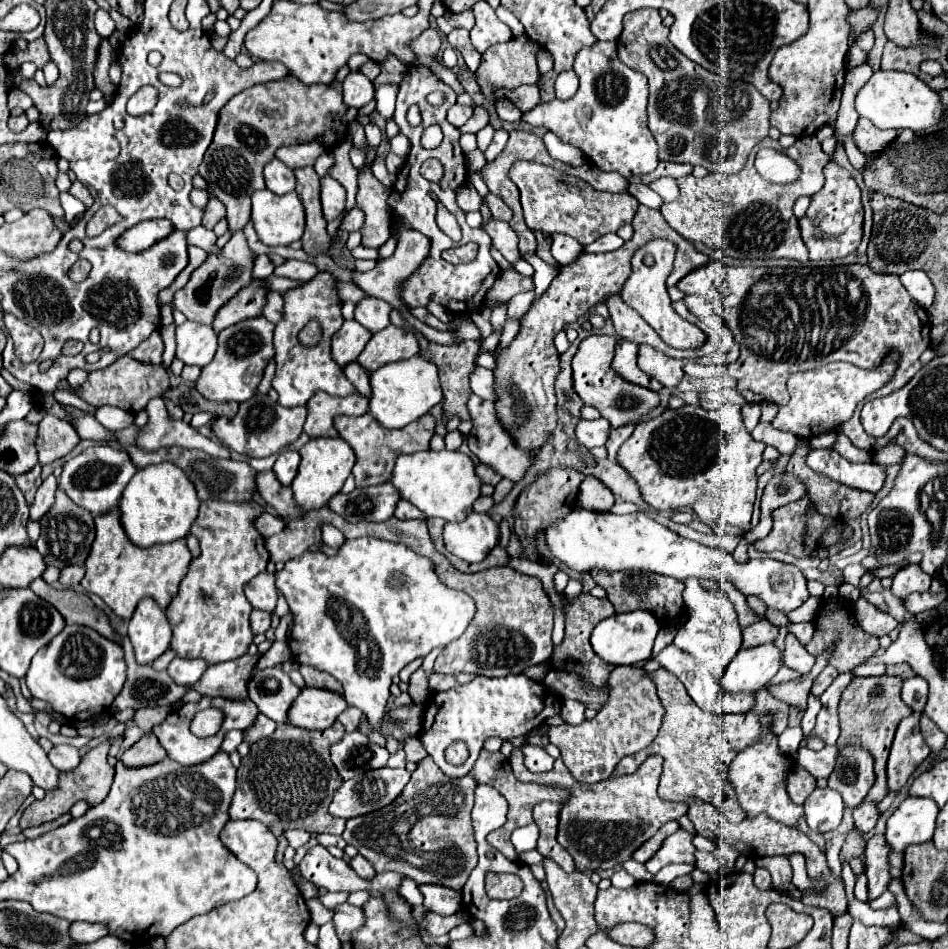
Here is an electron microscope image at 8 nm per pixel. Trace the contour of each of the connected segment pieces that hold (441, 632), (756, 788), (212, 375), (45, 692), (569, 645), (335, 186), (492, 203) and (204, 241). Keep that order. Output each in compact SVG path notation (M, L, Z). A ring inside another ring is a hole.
M369 536L345 542L339 548L339 554L333 558L321 552L303 552L301 556L291 558L285 568L277 572L277 590L287 598L289 608L295 614L295 628L291 632L289 646L291 652L297 654L297 662L335 676L345 688L347 704L357 706L367 714L367 720L373 726L369 738L381 746L385 746L385 738L379 726L383 724L383 712L389 700L389 686L393 676L397 676L401 668L405 668L415 658L429 654L437 646L447 646L449 642L463 636L475 616L473 598L465 592L443 586L433 570L431 560L415 554L405 544ZM335 612L363 612L365 638L355 638L353 646L353 640L341 632Z
M769 712L759 714L759 722L761 722L759 740L735 756L735 760L729 764L727 780L735 788L737 802L749 818L767 814L771 820L783 822L787 826L797 826L797 822L805 818L805 812L803 812L803 806L795 804L787 792L787 776L795 768L793 758L779 750L777 736L773 734L773 728L771 728L771 714Z
M249 318L235 326L219 332L219 348L211 364L207 364L201 372L195 388L209 400L217 402L243 402L255 394L257 384L263 378L263 370L269 360L275 356L273 346L273 324L265 318Z
M65 626L45 648L41 648L25 676L33 698L45 700L67 720L91 720L103 714L125 684L125 652L123 648L87 626Z
M579 594L577 600L567 602L565 604L565 638L561 642L561 646L555 646L553 650L553 658L551 658L551 666L555 670L569 670L569 672L577 672L583 678L587 678L587 682L595 684L595 686L603 686L609 678L609 674L613 672L615 666L607 664L605 660L601 660L593 650L591 650L591 632L595 628L597 622L609 618L615 614L615 608L611 606L611 602L607 598L593 598L591 594Z
M329 176L321 178L321 204L325 220L339 218L345 208L345 188Z
M489 194L489 196L487 196L487 204L489 204L491 212L493 212L493 218L503 220L503 222L509 222L509 220L513 218L513 212L509 210L509 206L507 206L499 196Z
M203 226L191 228L191 230L187 232L187 242L203 248L203 250L209 252L209 254L221 254L221 248L217 246L217 236L213 234L213 230L207 230L207 228L203 228Z

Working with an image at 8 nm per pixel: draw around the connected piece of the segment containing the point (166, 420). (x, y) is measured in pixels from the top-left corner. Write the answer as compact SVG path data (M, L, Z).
M153 398L145 410L149 414L149 420L143 428L139 428L139 434L133 442L137 448L145 452L155 452L159 448L179 446L203 450L213 458L229 458L229 450L223 444L203 436L185 420L173 420L165 408L163 398Z

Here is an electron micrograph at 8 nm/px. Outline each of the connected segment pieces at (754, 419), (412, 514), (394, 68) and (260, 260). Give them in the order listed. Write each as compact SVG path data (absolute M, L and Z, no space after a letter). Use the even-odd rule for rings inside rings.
M747 404L741 412L743 412L743 424L745 424L745 428L751 432L751 430L757 426L759 416L761 416L759 404Z
M399 500L397 508L395 508L395 518L399 518L399 520L415 520L415 518L423 518L423 514L415 506L411 506L407 500Z
M389 54L380 65L381 74L373 81L375 89L385 83L399 85L405 76L404 73L408 70L407 67L392 54Z
M257 256L255 262L253 262L253 278L267 278L269 274L273 274L273 264L267 256Z

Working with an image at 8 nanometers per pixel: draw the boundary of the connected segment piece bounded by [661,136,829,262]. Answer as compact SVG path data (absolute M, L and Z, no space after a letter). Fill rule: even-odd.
M817 136L799 138L791 148L783 148L779 140L763 138L749 154L743 170L735 174L709 174L705 178L685 176L679 178L679 198L665 204L661 208L665 220L687 240L701 242L709 248L721 250L731 258L791 258L799 262L807 262L807 246L801 240L801 232L797 226L797 218L793 214L793 202L799 196L815 194L823 188L823 166L829 162L829 156L823 152ZM761 148L775 148L785 152L793 160L799 162L803 174L793 184L773 184L763 180L755 166L755 154Z

